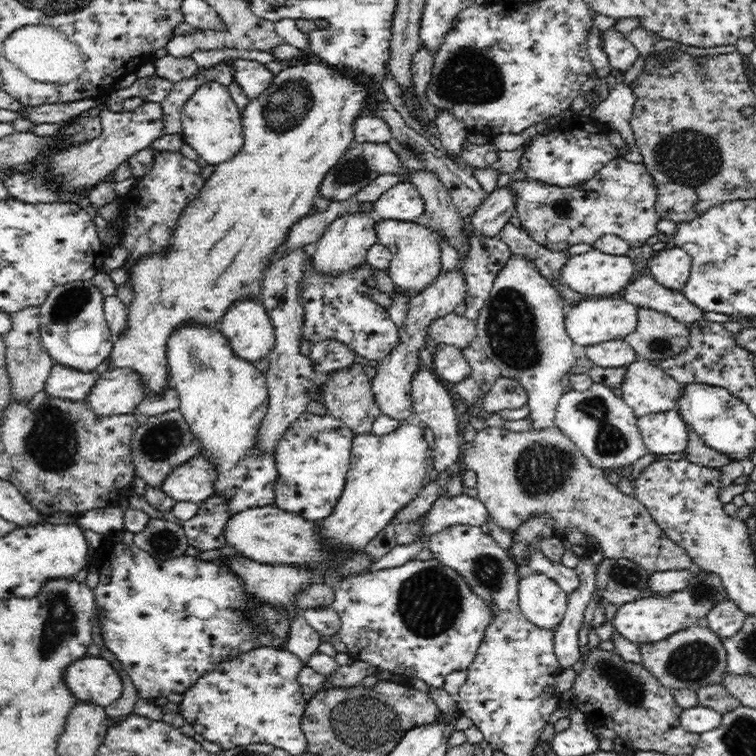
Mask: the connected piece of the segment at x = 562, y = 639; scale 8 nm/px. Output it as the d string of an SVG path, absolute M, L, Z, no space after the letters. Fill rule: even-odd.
M588 548L586 554L579 558L578 564L574 569L579 576L578 590L569 595L569 604L564 614L564 618L562 619L562 622L552 630L554 635L554 650L561 669L572 668L572 666L580 660L580 640L578 639L578 634L580 634L580 628L582 628L582 624L584 624L584 610L586 610L590 599L597 590L596 569L594 567L594 563L592 563L589 557Z

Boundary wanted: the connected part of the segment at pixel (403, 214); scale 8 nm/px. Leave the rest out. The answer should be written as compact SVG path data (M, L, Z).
M412 183L389 188L372 205L384 221L417 222L423 214L422 197Z

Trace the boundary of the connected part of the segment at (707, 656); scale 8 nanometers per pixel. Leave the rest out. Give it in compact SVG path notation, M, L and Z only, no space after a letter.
M696 624L658 642L639 643L638 650L642 666L646 667L662 688L698 690L706 685L721 684L727 673L725 646L721 638L705 624Z

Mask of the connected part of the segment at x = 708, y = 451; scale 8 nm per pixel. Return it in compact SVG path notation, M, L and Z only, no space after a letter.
M688 430L688 444L682 450L685 453L686 460L692 464L700 464L707 468L720 469L726 467L728 464L737 463L736 460L725 456L714 448L706 445L702 441L702 437L696 434L694 430Z

